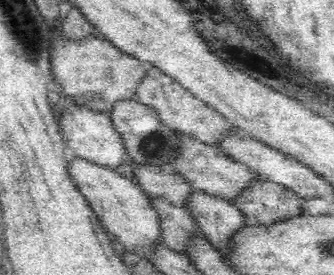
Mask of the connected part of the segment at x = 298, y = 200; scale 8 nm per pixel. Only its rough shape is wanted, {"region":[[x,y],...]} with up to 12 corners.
{"region":[[253,179],[232,202],[247,224],[299,215],[302,197]]}

